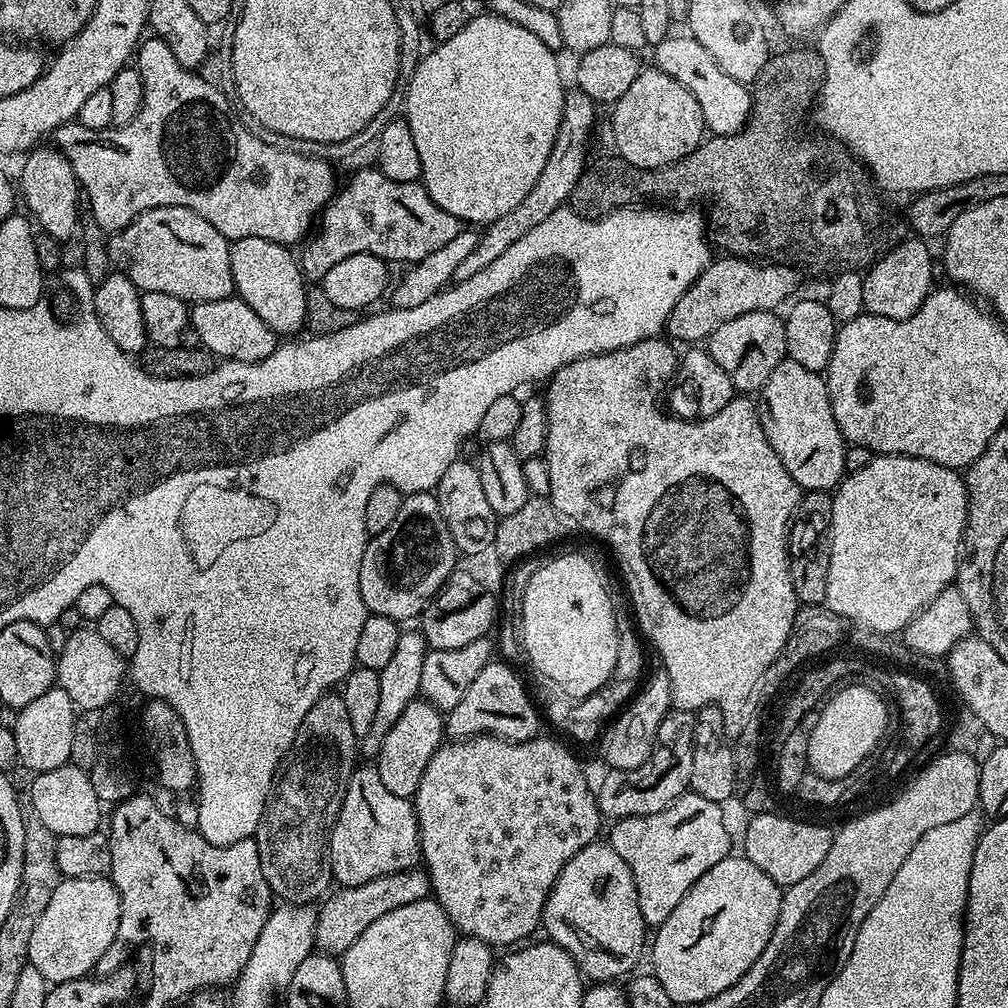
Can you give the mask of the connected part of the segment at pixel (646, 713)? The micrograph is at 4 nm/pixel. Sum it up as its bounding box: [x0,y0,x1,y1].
[598,670,671,772]

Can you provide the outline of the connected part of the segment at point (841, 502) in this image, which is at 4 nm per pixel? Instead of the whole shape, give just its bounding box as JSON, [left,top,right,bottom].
[826,455,968,634]

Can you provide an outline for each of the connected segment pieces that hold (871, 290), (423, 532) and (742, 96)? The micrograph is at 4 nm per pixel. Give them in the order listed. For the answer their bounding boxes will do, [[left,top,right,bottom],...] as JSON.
[[863,239,933,320],[360,492,458,622],[654,34,752,136]]

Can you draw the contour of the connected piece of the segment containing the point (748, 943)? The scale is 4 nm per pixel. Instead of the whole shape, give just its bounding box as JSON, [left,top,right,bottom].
[650,854,781,1006]

